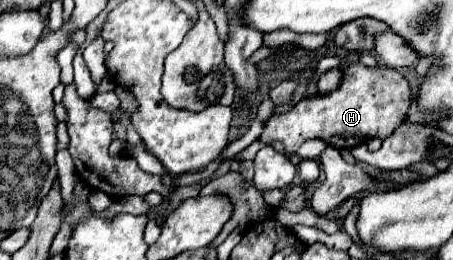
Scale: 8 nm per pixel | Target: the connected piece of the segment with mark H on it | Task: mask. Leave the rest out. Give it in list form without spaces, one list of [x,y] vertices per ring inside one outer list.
[[[356,63],[344,71],[342,85],[336,91],[328,95],[302,99],[294,105],[292,111],[270,117],[264,125],[260,141],[264,145],[280,141],[286,153],[296,153],[296,149],[310,139],[330,141],[330,137],[336,138],[337,144],[333,146],[337,149],[351,149],[366,142],[370,137],[386,139],[404,121],[406,111],[410,107],[410,97],[412,97],[410,83],[396,69],[390,67],[370,69]]]

